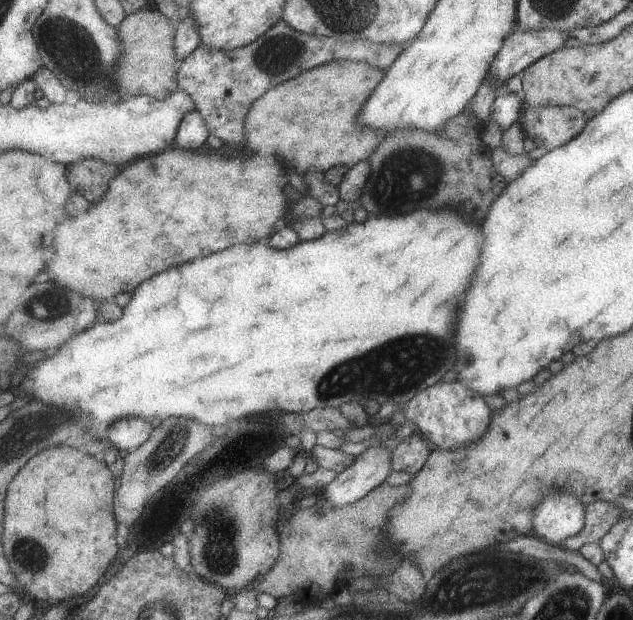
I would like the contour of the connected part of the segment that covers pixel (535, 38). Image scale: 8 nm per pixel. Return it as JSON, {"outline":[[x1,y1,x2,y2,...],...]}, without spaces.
{"outline":[[556,29,513,31,491,61,489,76,506,82,532,62,563,47,567,38,569,31]]}

